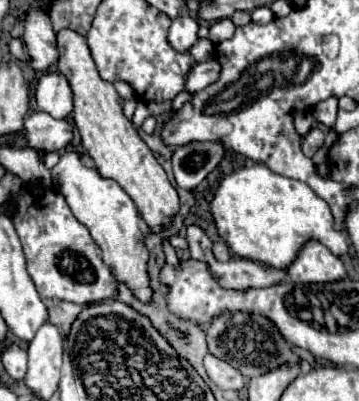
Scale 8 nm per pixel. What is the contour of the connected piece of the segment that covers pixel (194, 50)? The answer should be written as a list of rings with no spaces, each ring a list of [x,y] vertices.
[[[199,38],[199,40],[191,46],[191,50],[189,50],[189,54],[193,56],[195,62],[205,62],[205,60],[209,60],[209,58],[213,56],[213,52],[215,52],[215,46],[213,46],[213,42],[207,40],[207,38]]]

